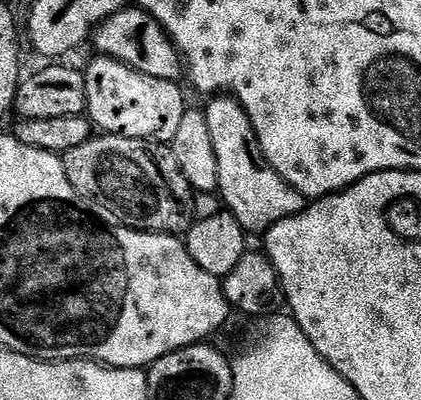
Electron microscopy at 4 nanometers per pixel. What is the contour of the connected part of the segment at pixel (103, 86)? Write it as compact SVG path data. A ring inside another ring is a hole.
M95 55L93 59L94 61L92 61L88 66L85 65L84 68L86 73L86 112L88 113L89 119L92 121L93 127L112 136L136 138L137 140L153 140L159 144L169 145L170 140L172 138L176 138L176 130L180 126L180 118L184 118L184 114L186 113L186 109L188 107L188 101L186 101L185 94L178 89L179 85L172 80L165 80L164 78L152 78L148 74L140 74L136 70L129 68L128 65L116 62L107 56Z

